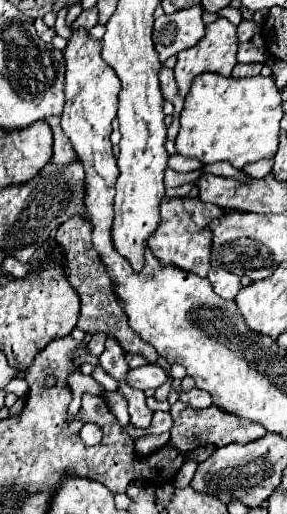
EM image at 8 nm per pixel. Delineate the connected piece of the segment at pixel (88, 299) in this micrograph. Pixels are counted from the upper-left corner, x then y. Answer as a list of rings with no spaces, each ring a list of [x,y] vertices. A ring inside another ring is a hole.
[[[73,217],[57,229],[57,237],[55,237],[57,245],[63,249],[63,255],[65,255],[65,275],[81,299],[81,313],[79,313],[77,327],[83,329],[85,333],[107,333],[113,339],[117,339],[117,343],[127,353],[137,353],[137,355],[143,355],[147,359],[147,363],[157,363],[157,359],[159,359],[157,351],[147,341],[143,341],[137,333],[131,331],[131,327],[127,323],[127,315],[119,303],[119,297],[115,295],[113,283],[105,271],[105,263],[101,261],[99,253],[93,247],[91,233],[93,233],[93,227],[87,219]]]

